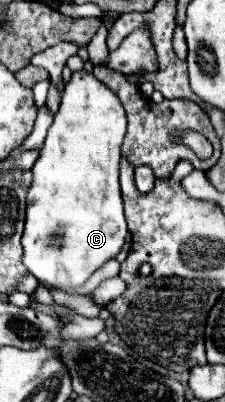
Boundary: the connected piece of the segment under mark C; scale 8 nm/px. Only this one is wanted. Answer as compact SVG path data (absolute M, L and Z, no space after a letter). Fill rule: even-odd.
M74 71L64 87L62 103L54 115L54 123L48 129L40 157L32 167L34 179L28 189L28 209L26 209L26 229L22 235L24 265L38 279L64 293L74 293L84 285L90 275L102 267L108 259L116 257L124 247L128 237L128 225L122 211L122 197L118 185L118 165L120 147L126 135L126 111L120 97L104 87L102 81L88 71Z

